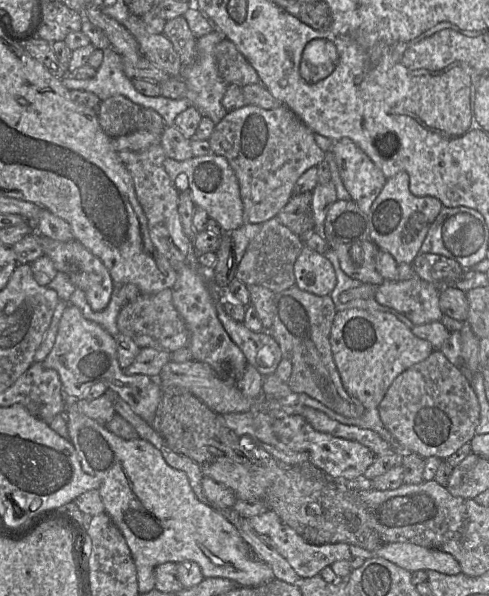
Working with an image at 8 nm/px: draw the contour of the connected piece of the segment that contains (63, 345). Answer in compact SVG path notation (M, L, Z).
M66 306L55 343L43 365L57 371L67 399L81 399L94 384L103 383L128 403L145 422L152 425L162 397L162 387L157 378L143 374L125 374L118 362L115 338L99 324L87 320L77 306Z

